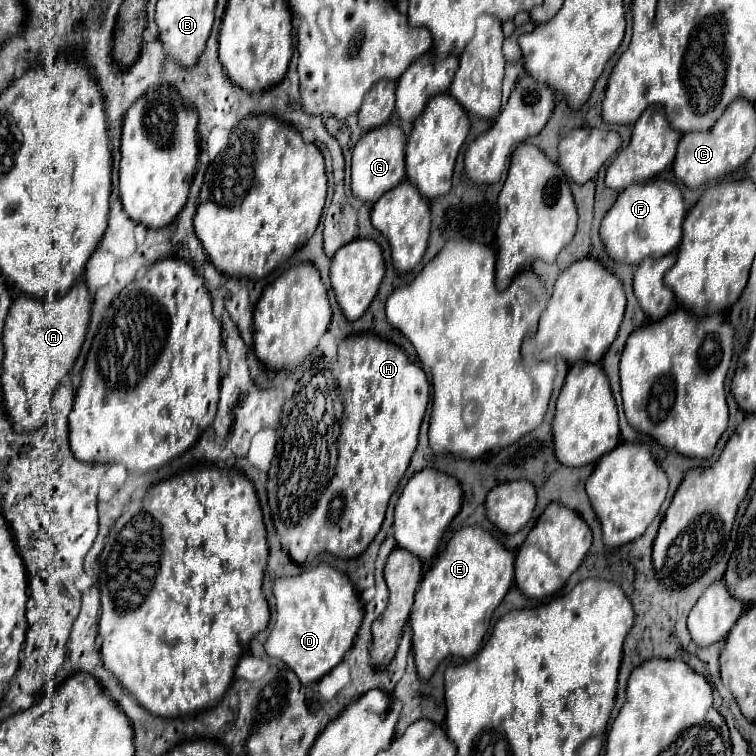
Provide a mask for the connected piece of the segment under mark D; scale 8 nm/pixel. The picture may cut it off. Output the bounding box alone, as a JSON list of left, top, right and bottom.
[264,563,364,685]

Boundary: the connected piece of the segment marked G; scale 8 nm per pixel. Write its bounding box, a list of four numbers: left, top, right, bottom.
[352,125,406,205]

